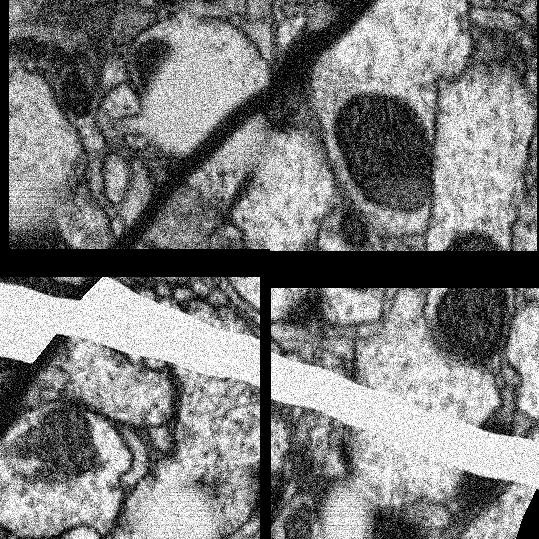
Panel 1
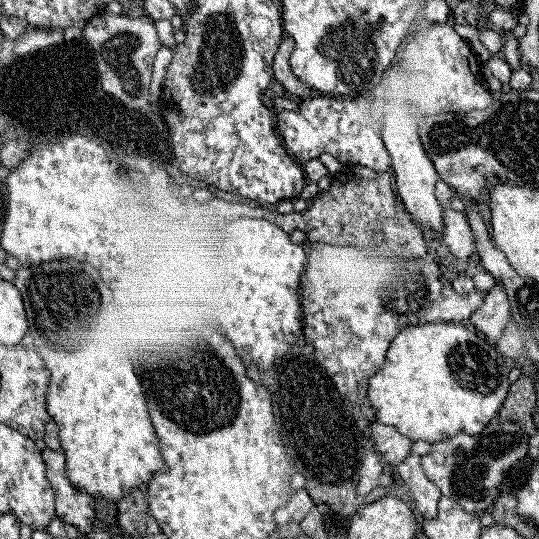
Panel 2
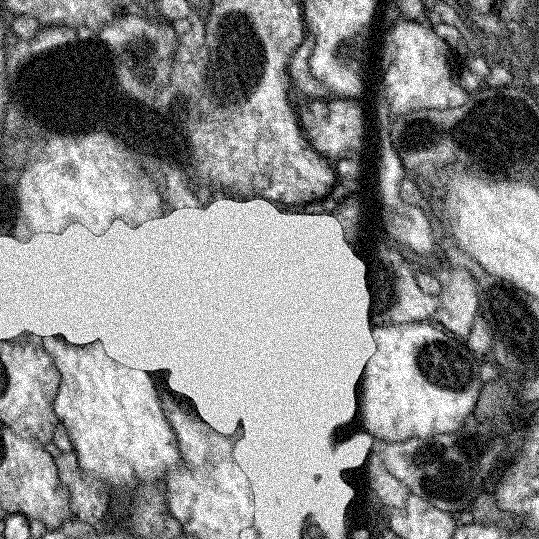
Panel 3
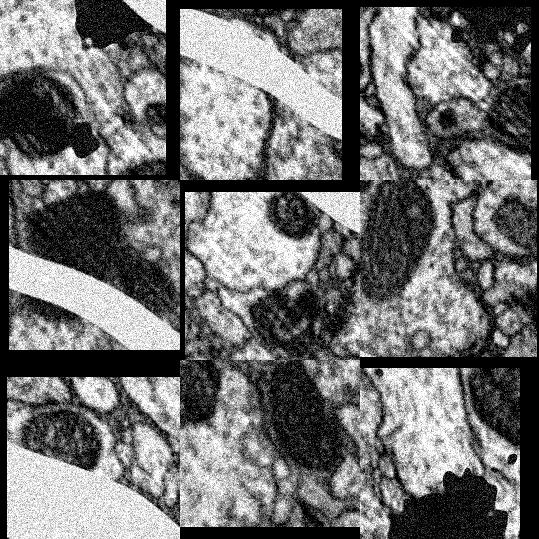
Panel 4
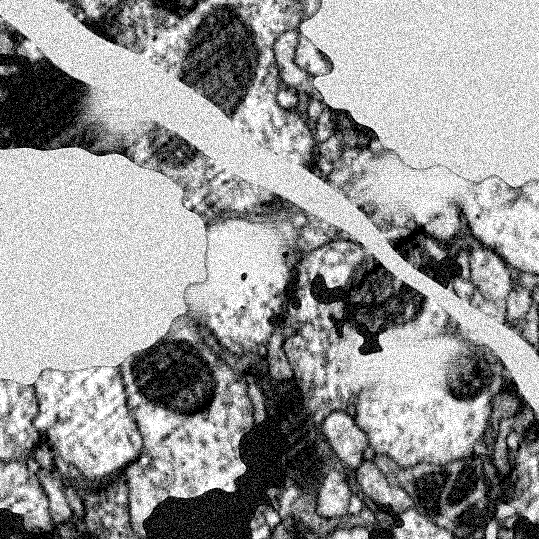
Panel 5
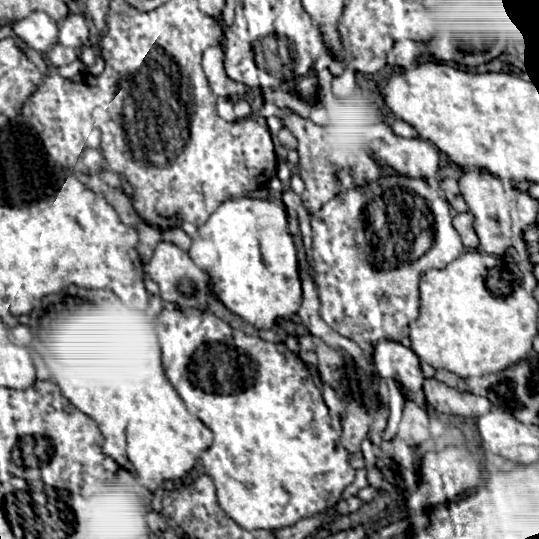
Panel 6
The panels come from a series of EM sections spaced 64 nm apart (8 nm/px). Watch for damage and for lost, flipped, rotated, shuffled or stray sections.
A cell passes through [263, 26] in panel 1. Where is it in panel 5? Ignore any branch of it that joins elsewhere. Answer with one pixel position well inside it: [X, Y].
[348, 442]

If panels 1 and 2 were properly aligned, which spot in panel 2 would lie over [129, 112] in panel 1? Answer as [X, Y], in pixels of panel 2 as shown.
[482, 313]

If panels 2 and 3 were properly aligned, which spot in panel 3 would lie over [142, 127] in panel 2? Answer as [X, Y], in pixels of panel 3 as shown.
[160, 128]

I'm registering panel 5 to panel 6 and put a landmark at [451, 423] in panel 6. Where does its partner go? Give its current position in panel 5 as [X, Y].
[367, 505]

